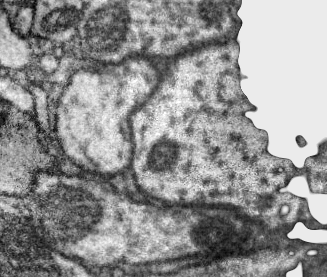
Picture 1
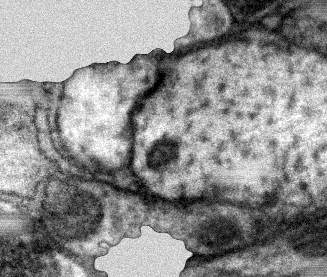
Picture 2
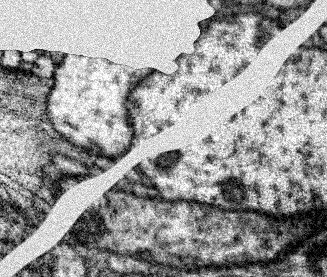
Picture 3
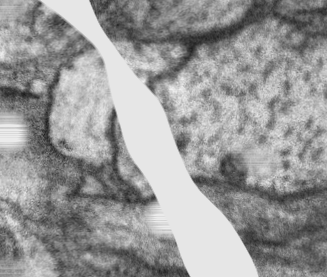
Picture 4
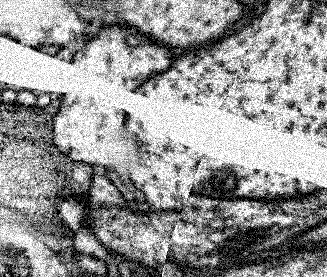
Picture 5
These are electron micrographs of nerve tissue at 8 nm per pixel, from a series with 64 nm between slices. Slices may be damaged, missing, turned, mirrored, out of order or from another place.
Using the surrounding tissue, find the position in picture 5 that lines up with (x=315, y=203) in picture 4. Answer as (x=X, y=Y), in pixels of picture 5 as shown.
(x=313, y=206)

